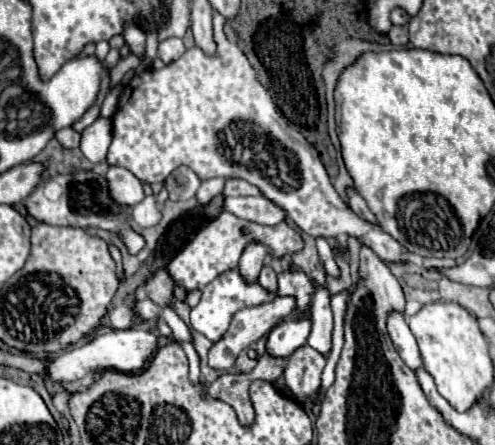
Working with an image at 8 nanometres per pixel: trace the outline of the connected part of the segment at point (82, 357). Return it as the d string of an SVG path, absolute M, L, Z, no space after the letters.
M130 328L130 330L112 330L102 332L90 338L88 342L82 342L70 350L60 352L56 358L48 364L48 376L52 382L66 384L80 380L86 372L102 372L102 370L118 370L118 372L138 372L146 366L148 358L158 346L158 338L154 332L142 330L142 328Z

